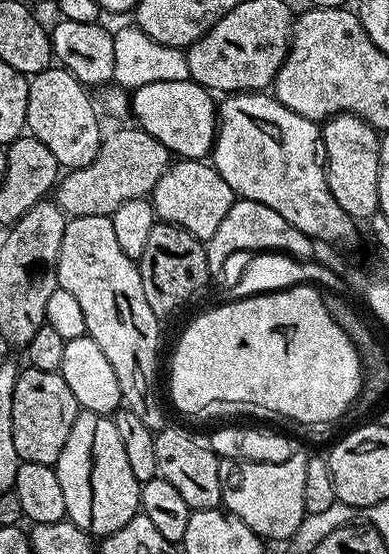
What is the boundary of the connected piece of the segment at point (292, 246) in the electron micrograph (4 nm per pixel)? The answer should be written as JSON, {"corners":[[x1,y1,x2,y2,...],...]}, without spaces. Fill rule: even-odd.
{"corners":[[236,199,232,207,228,207,228,215,220,219,220,227,216,227,216,235,212,235,209,241,205,242,205,247,208,271,212,275,218,275,233,253,253,255,259,251,269,251,286,254,292,258,310,259,315,256,313,253,316,242,313,237,304,235,304,231,292,227,292,223,288,223,284,215,272,211,272,207,264,207,264,203]]}

